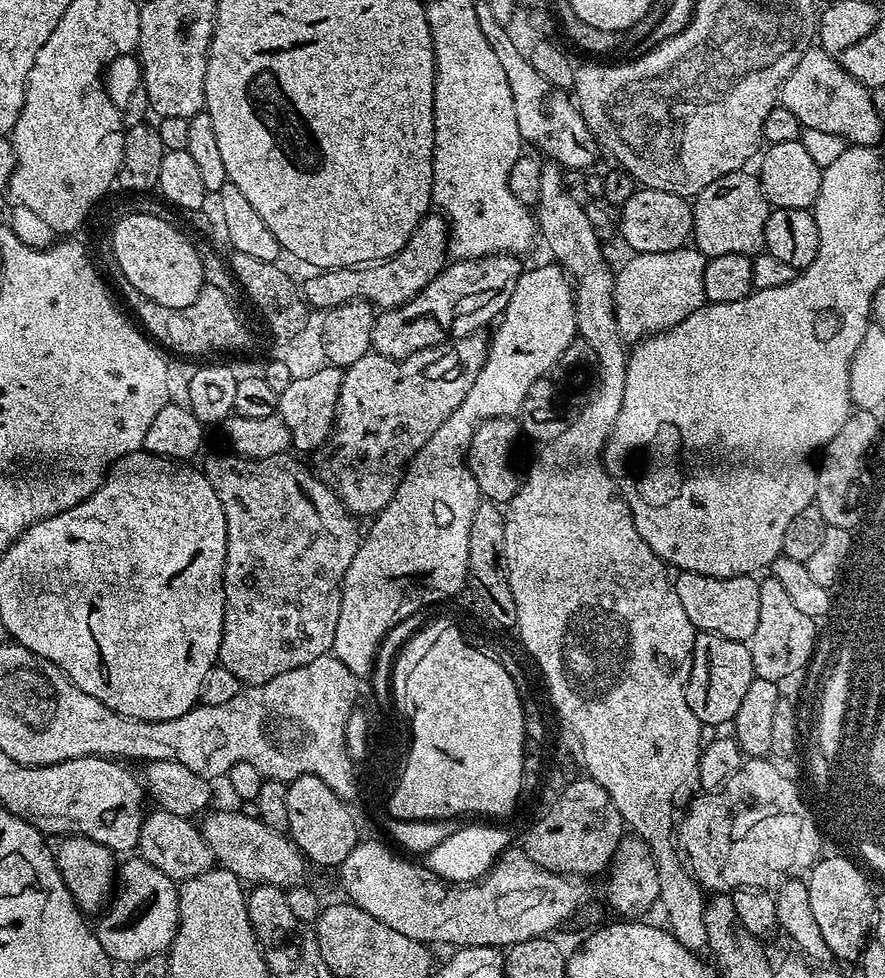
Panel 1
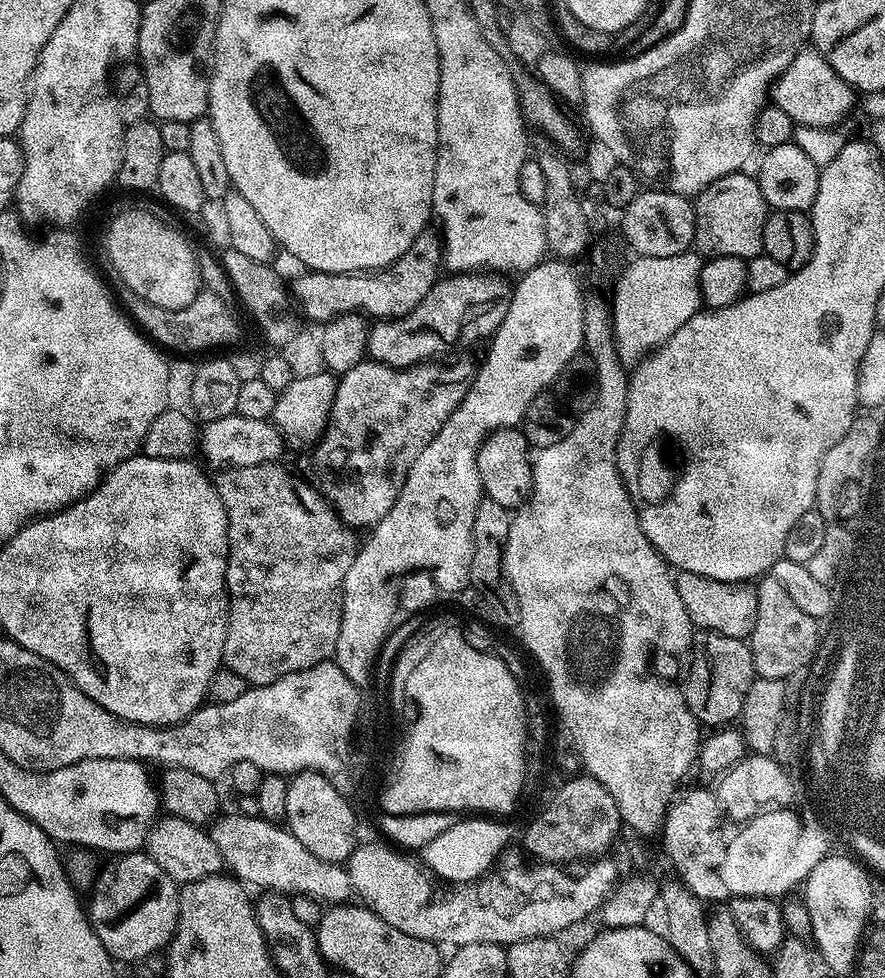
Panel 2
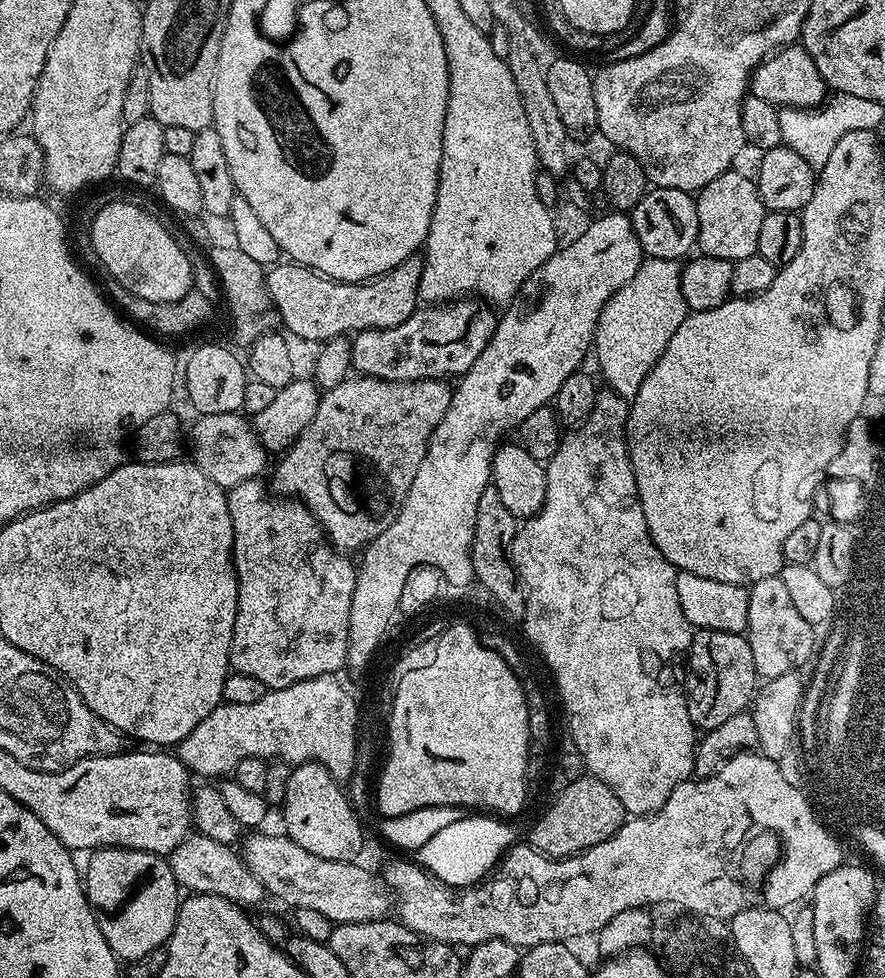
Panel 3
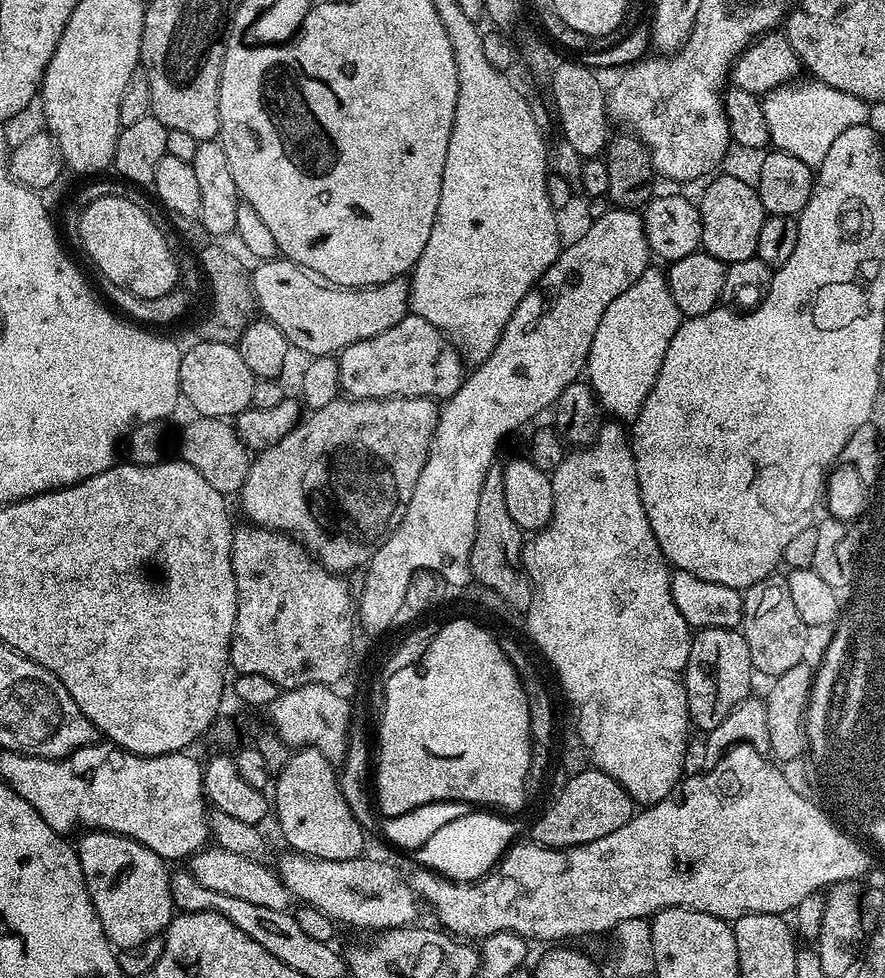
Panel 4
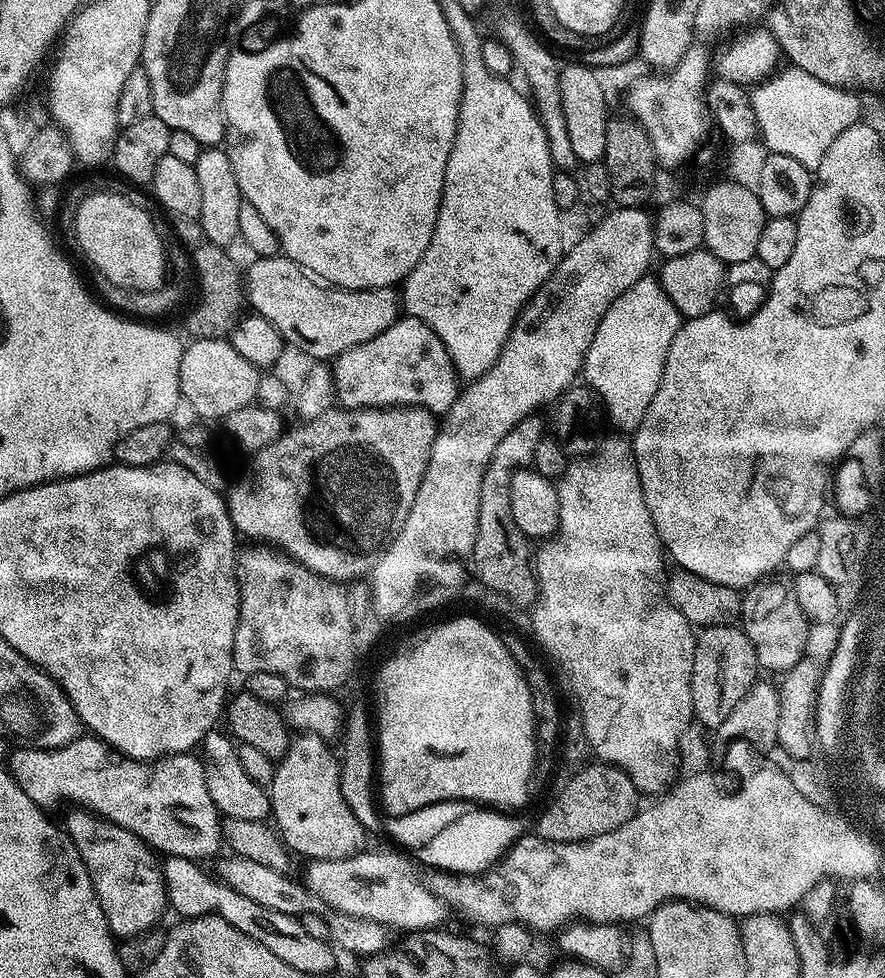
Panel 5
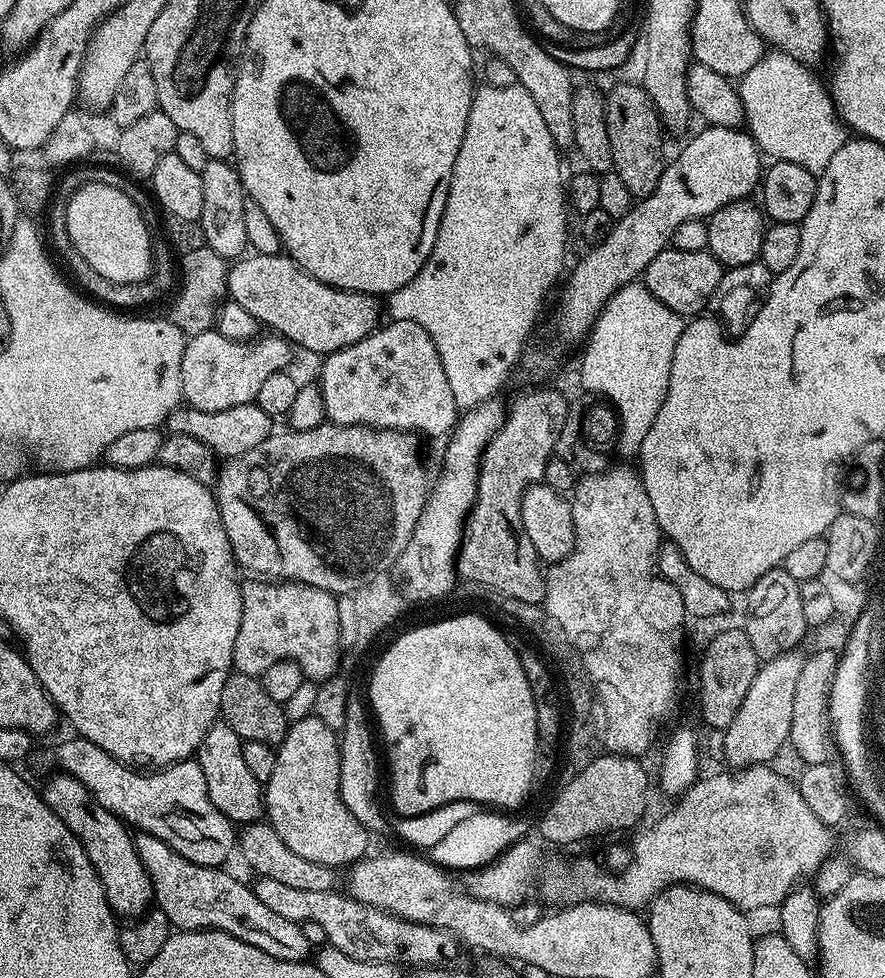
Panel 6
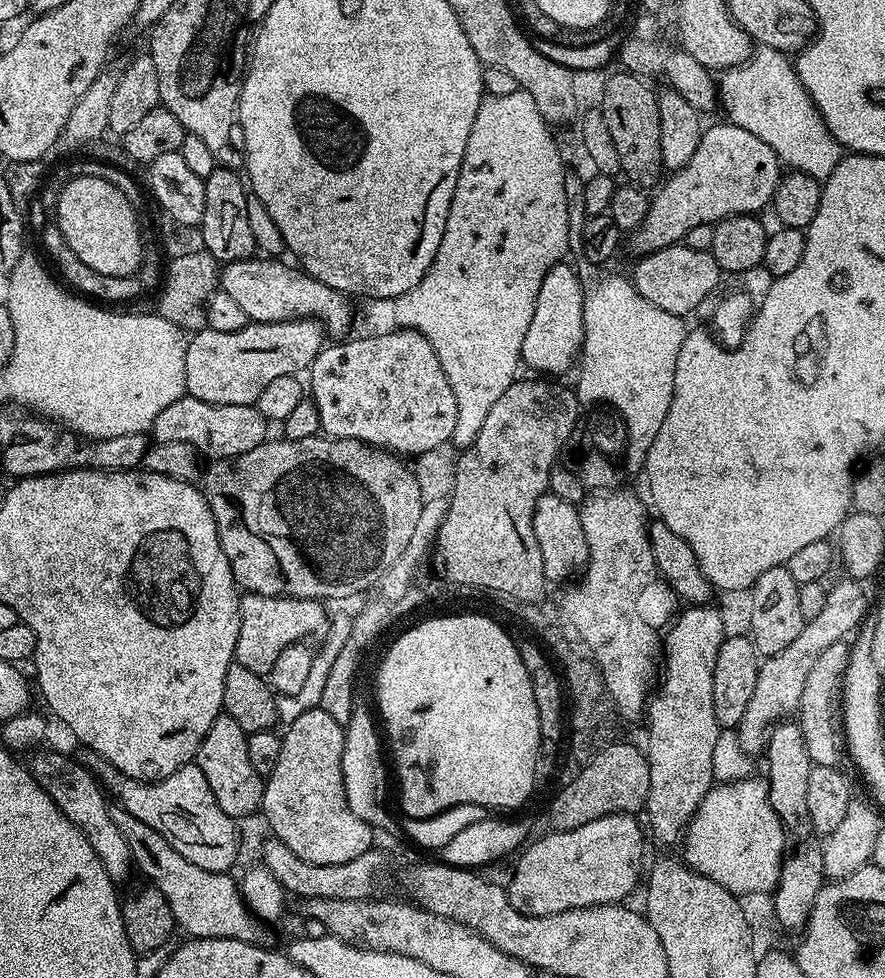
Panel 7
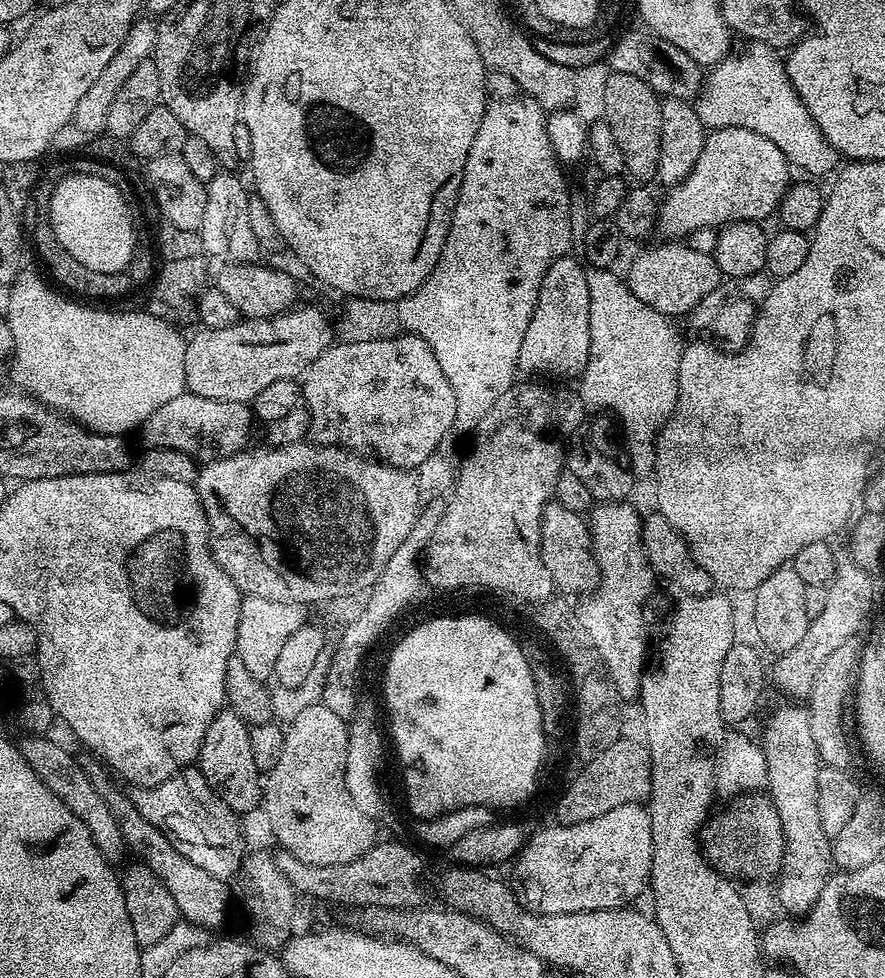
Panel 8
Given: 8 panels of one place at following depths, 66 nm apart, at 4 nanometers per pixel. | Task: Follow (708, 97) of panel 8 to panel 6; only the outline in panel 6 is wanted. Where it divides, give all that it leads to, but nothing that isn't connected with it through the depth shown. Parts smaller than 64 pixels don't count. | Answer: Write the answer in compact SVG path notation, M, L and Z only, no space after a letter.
M765 51L751 70L739 77L738 87L744 107L744 124L756 147L773 161L785 160L819 174L826 170L830 158L842 150L846 125L836 112L831 91L820 85L809 65L790 58L790 54Z

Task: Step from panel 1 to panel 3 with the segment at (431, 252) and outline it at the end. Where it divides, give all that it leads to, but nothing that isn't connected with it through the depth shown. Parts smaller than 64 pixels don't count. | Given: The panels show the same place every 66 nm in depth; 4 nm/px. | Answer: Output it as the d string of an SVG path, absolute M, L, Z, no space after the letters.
M414 255L406 262L394 266L394 270L363 284L333 280L330 276L321 276L313 268L291 262L281 262L269 267L266 275L268 293L272 305L280 315L280 324L288 327L287 331L296 340L323 342L371 328L393 328L406 322L406 318L418 311L421 303L420 279L423 270L423 259Z

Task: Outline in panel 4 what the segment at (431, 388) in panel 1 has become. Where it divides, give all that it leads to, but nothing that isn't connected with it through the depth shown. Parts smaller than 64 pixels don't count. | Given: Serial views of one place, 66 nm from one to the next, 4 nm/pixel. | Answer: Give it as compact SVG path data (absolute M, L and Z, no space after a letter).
M385 396L383 398L369 398L354 400L338 398L326 406L309 411L301 419L286 438L282 438L274 446L259 453L253 459L250 470L246 474L246 482L240 488L238 499L240 508L249 516L251 523L258 528L270 528L274 532L283 532L299 542L304 551L311 554L323 568L337 574L349 574L355 568L363 569L371 560L373 554L390 538L390 534L402 522L406 514L406 506L410 506L410 497L414 494L414 486L418 486L418 474L422 474L422 466L426 466L428 451L436 433L436 423L440 421L437 401L426 396Z

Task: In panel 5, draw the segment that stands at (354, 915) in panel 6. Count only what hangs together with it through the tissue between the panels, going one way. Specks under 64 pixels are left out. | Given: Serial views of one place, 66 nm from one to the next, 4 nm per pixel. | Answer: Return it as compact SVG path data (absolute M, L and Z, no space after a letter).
M232 856L221 866L218 871L219 879L230 885L238 894L258 902L258 906L266 906L266 910L278 910L278 914L290 914L297 918L306 914L318 914L324 917L328 927L328 940L341 953L349 952L352 956L367 958L369 956L379 956L383 952L389 951L388 936L389 929L378 922L370 922L370 918L356 918L354 914L344 914L333 910L326 911L326 905L322 898L315 896L309 890L307 883L291 880L291 875L270 870L266 866L261 866L259 862L243 860L240 856Z

